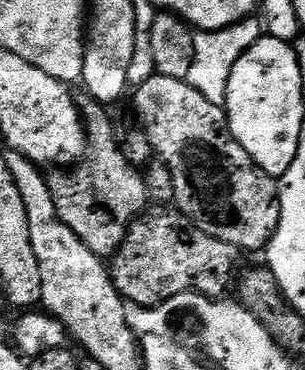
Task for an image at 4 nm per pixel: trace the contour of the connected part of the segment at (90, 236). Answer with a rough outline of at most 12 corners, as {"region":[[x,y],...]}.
{"region":[[78,102],[85,159],[47,186],[65,227],[110,259],[148,208],[110,112]]}

